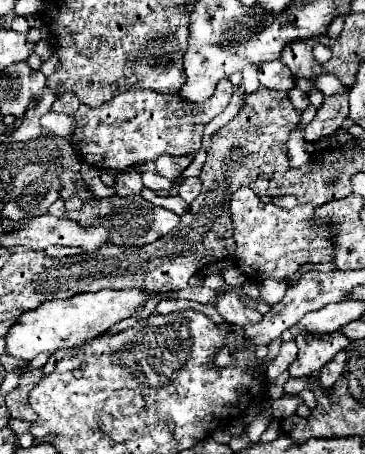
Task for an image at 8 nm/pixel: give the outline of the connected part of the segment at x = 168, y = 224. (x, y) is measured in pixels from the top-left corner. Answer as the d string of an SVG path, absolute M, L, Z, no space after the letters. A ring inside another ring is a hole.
M142 196L94 198L90 202L86 202L84 208L74 210L74 212L66 212L64 216L74 220L76 224L82 224L84 228L104 226L110 234L108 244L116 244L116 246L146 246L146 244L152 244L158 238L172 232L180 222L180 218L174 212L170 212L166 208L158 208L158 206L150 204L148 200L144 200Z

